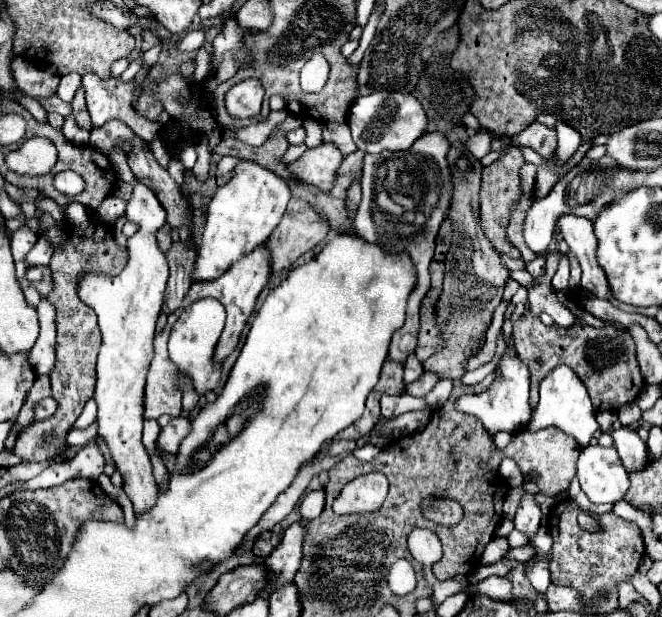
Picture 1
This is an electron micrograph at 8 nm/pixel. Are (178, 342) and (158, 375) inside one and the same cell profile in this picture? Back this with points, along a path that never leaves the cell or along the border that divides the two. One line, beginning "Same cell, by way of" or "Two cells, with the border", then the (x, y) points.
Two cells, with the border (179, 311), (177, 322), (173, 325), (173, 328), (170, 332), (170, 337), (168, 340), (168, 352), (171, 361), (179, 368), (180, 374), (182, 376)

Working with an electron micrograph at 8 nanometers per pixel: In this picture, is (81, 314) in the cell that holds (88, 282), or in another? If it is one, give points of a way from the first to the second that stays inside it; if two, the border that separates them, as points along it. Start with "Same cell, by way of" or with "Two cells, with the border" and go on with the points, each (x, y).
Two cells, with the border (99, 324), (96, 313), (87, 304), (84, 304), (84, 301), (81, 301), (81, 298), (78, 296), (78, 280), (81, 273), (95, 272), (107, 276)

